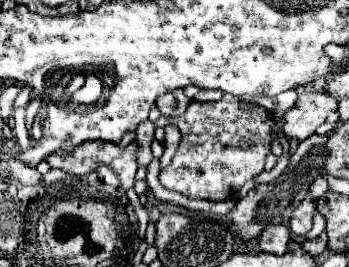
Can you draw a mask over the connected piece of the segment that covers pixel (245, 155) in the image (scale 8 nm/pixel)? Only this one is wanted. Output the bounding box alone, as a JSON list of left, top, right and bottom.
[158,94,274,200]

